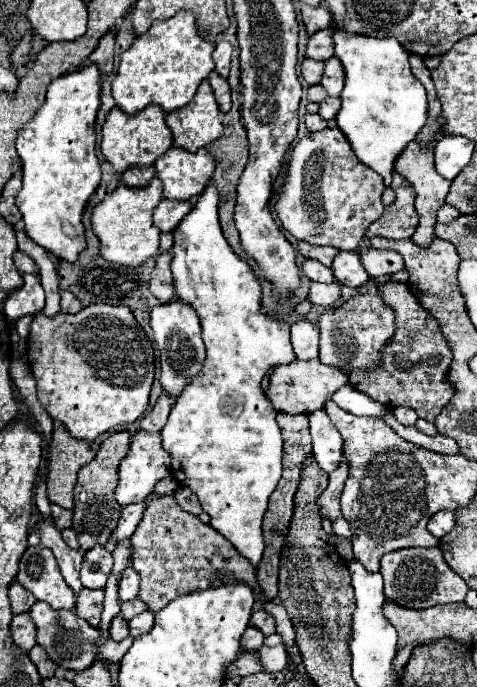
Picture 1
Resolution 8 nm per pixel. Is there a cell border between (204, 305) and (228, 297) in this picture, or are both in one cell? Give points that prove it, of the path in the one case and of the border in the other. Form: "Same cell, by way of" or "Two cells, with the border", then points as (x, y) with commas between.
Same cell, by way of (216, 299)

